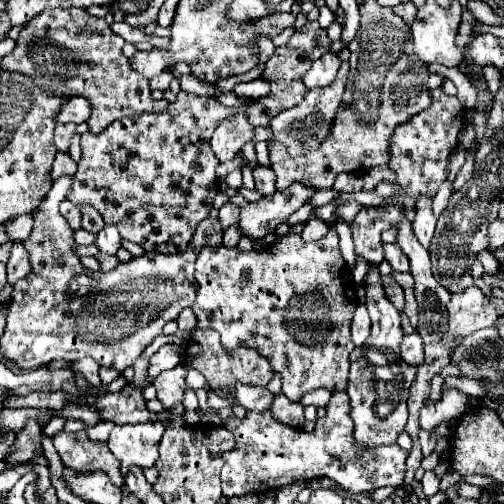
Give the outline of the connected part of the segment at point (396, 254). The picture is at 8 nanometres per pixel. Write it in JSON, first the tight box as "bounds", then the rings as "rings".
{"bounds":[383,243,409,271],"rings":[[[385,243],[383,253],[395,271],[409,271],[409,259],[395,243]]]}

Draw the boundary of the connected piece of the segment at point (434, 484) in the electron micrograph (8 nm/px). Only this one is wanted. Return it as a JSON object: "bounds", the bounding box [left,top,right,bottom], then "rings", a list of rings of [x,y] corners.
{"bounds":[423,473,441,499],"rings":[[[425,473],[423,475],[423,491],[425,491],[425,497],[429,499],[429,497],[433,497],[437,491],[439,491],[439,483],[441,483],[441,477],[437,475],[437,473]]]}

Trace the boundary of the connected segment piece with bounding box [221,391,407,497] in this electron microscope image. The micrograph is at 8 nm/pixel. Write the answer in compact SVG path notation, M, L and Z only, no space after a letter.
M345 391L333 393L325 408L326 415L317 421L313 433L305 433L275 421L271 411L249 411L245 419L227 419L225 427L235 435L237 449L223 455L223 495L235 497L265 493L269 489L279 489L299 480L309 481L313 477L329 477L351 493L369 493L379 487L401 487L407 471L407 451L403 451L399 445L383 445L383 449L375 449L375 453L357 449L351 437L351 405Z

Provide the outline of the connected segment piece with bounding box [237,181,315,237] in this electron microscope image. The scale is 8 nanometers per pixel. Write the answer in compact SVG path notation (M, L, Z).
M295 181L285 191L275 191L257 203L249 203L241 209L239 227L247 237L265 237L275 233L277 225L287 223L287 219L313 197L315 189L307 183Z

